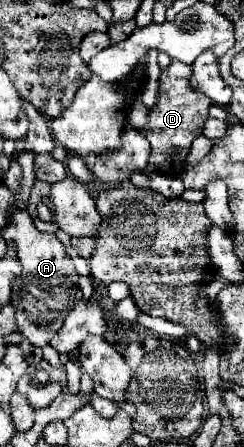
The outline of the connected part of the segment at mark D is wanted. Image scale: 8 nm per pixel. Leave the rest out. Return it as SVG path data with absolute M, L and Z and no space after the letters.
M171 61L171 65L169 65L169 69L165 69L163 73L161 73L161 77L159 77L159 97L157 97L157 105L149 111L149 123L141 129L141 133L151 141L151 157L149 157L149 165L153 165L155 169L151 169L151 171L157 171L157 173L161 173L161 175L179 175L179 171L181 171L181 167L185 165L185 155L189 153L189 147L191 147L191 141L197 137L197 135L201 135L201 129L203 129L203 123L207 121L207 117L209 117L209 105L213 103L213 101L209 101L209 97L205 97L205 93L197 93L197 89L189 89L189 73L193 71L193 67L191 65L185 65L185 63L181 63L181 61Z

